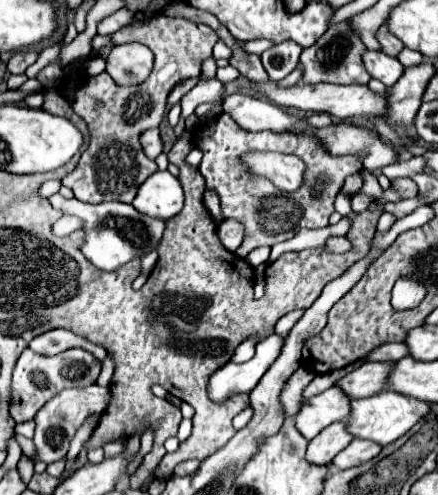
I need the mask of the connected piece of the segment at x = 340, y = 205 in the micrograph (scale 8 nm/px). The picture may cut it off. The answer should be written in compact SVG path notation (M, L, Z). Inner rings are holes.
M339 193L337 199L335 199L335 211L341 213L343 217L349 215L353 209L351 209L351 197L347 193Z

